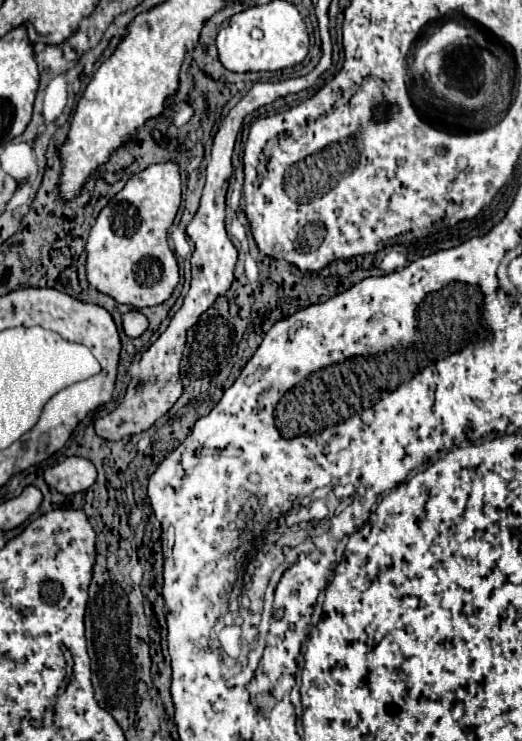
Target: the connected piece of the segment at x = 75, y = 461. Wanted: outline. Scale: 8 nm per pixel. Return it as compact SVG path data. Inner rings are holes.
M66 458L64 462L48 468L44 472L48 486L56 488L62 494L76 494L90 488L96 480L96 468L86 458Z

